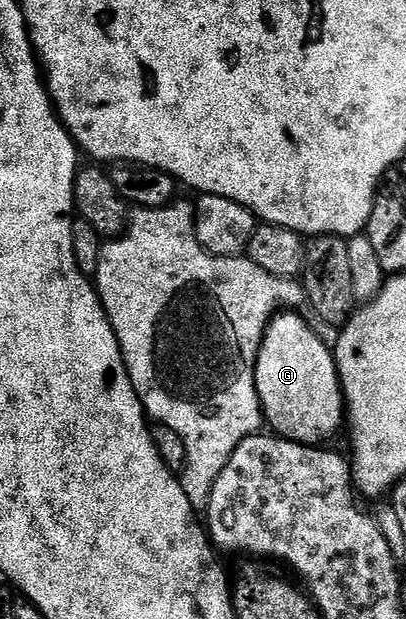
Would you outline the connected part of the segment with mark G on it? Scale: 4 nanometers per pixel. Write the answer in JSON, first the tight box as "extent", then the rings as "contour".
{"extent":[255,310,345,446],"contour":[[[295,310],[272,316],[255,363],[255,385],[266,427],[284,440],[323,446],[345,424],[345,401],[332,349]]]}

